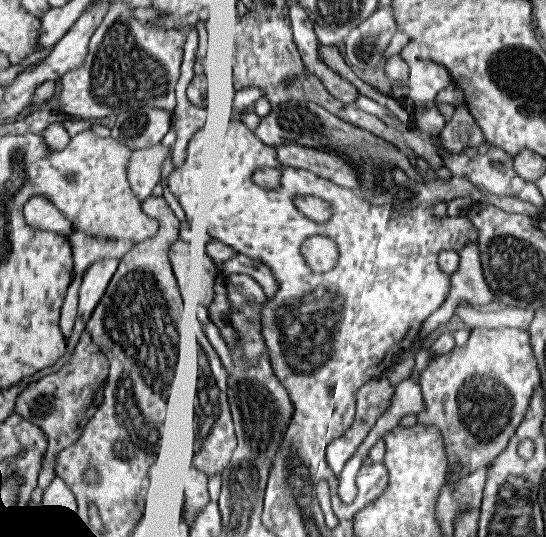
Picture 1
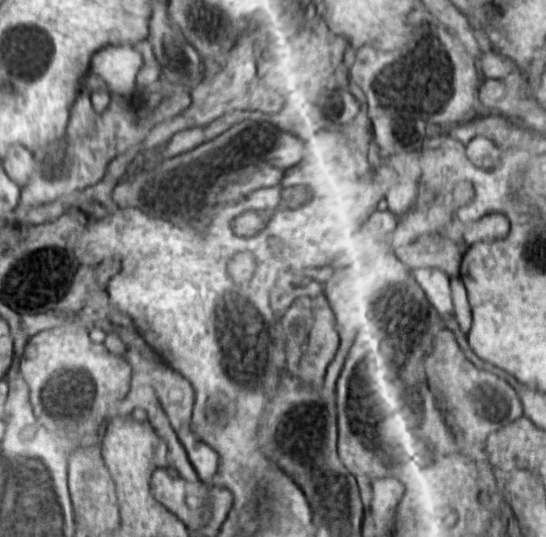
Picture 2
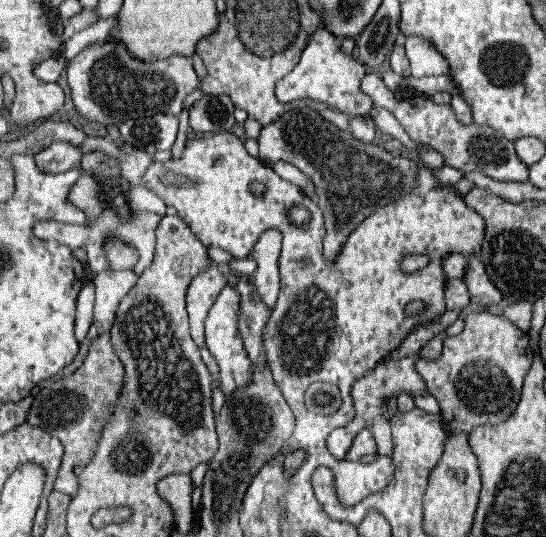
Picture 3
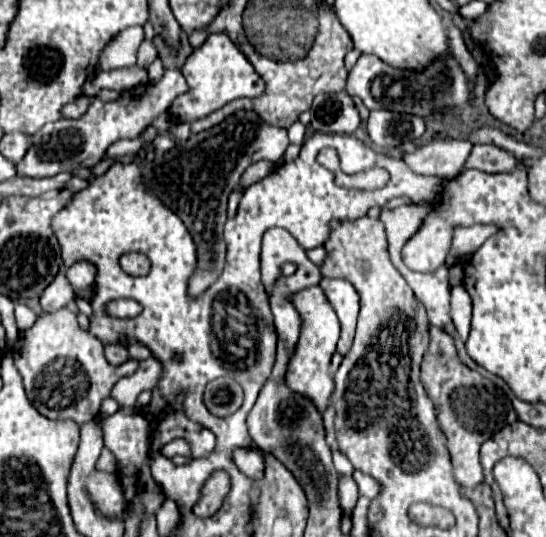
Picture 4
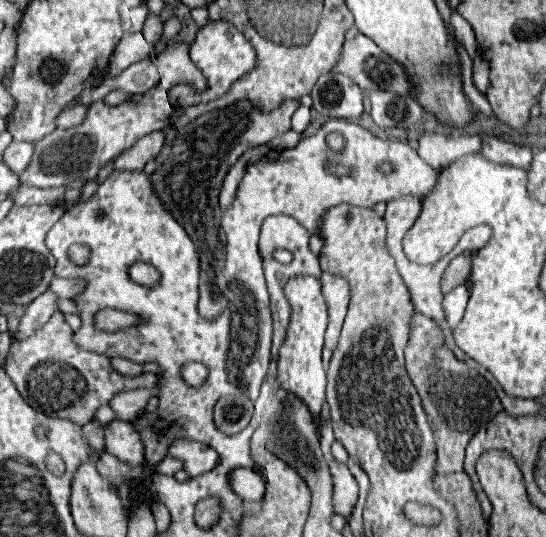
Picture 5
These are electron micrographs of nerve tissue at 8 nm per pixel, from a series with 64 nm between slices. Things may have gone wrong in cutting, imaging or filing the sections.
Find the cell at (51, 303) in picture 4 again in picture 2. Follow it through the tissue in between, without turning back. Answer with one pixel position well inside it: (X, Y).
(83, 288)

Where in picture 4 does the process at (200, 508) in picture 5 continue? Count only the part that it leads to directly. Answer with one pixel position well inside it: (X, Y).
(213, 492)

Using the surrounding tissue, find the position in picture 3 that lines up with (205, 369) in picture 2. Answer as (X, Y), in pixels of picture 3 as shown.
(340, 366)

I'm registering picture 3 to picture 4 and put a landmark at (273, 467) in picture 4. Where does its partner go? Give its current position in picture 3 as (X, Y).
(272, 467)

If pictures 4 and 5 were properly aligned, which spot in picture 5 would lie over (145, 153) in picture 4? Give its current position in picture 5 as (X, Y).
(147, 160)

